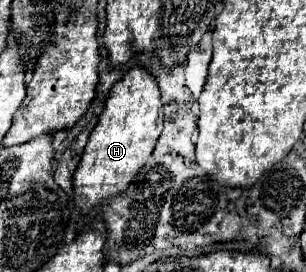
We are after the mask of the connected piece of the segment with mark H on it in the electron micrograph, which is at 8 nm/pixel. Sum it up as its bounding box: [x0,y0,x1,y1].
[74,67,162,211]

